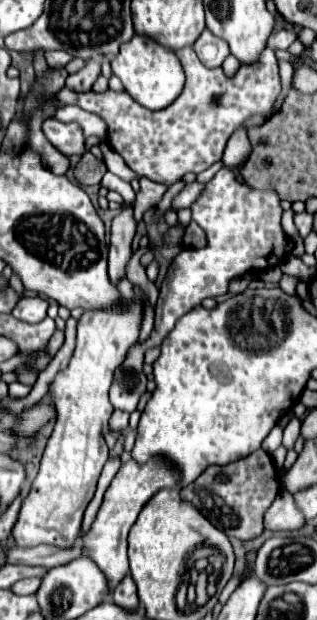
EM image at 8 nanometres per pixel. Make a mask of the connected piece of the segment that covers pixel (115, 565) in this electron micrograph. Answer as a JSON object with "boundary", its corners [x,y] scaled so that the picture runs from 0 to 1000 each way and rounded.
{"boundary":[[[401,745],[375,755],[363,765],[350,784],[331,794],[325,813],[281,852],[281,858],[262,865],[262,897],[287,900],[312,919],[338,932],[338,961],[356,958],[363,945],[407,926],[407,910],[401,910],[401,861],[413,848],[426,845],[445,819],[514,787],[552,784],[552,771],[514,758],[514,752],[489,752],[489,745],[464,745],[464,752],[426,752],[426,745]]]}

